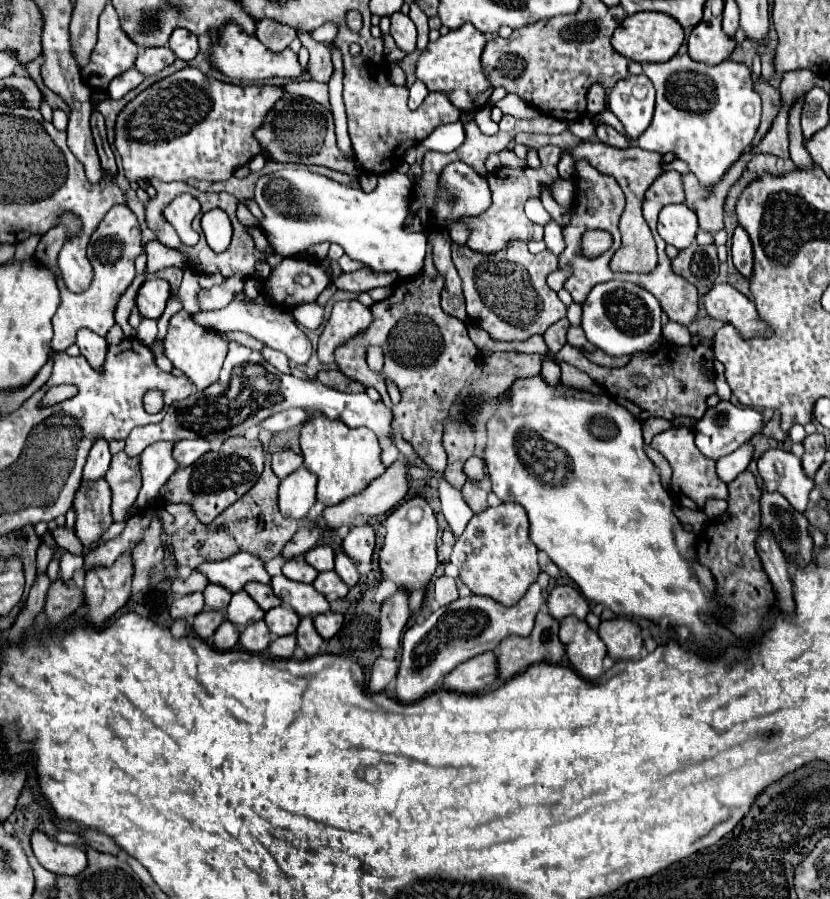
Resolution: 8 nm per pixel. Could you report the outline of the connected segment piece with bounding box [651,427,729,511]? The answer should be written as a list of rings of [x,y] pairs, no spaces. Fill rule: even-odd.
[[[673,427],[673,429],[667,429],[659,435],[655,435],[653,441],[651,441],[651,447],[657,449],[669,461],[669,465],[673,469],[673,479],[671,479],[671,487],[669,487],[669,493],[671,493],[673,501],[681,507],[699,511],[699,509],[703,509],[707,499],[711,499],[711,497],[727,499],[729,493],[727,493],[727,485],[717,477],[715,461],[703,457],[701,451],[695,447],[693,439],[695,439],[695,435],[693,435],[691,429]]]

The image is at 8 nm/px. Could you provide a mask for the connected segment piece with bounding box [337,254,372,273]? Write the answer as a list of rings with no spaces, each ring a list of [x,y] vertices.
[[[346,254],[339,258],[337,262],[341,270],[345,270],[345,273],[353,272],[360,269],[367,269],[369,271],[372,271],[371,269],[369,269],[369,267],[365,267],[365,265],[363,265],[362,263],[359,263],[358,261],[353,261]]]

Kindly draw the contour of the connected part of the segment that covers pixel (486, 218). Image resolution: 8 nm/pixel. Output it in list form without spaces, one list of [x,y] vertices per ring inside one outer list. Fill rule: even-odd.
[[[553,145],[541,147],[539,149],[541,167],[537,171],[531,169],[531,167],[525,167],[525,169],[503,167],[503,169],[491,173],[487,177],[487,181],[489,181],[489,189],[491,189],[491,195],[493,195],[493,205],[489,205],[489,209],[485,209],[481,215],[477,215],[473,219],[461,219],[469,227],[467,247],[471,247],[473,251],[481,251],[481,253],[495,253],[495,251],[503,249],[511,239],[541,241],[543,239],[543,227],[537,225],[537,223],[531,223],[527,219],[523,207],[525,207],[527,199],[541,197],[541,187],[543,185],[547,185],[551,189],[553,183],[559,179],[557,163],[559,163],[563,151],[565,149],[553,147]]]

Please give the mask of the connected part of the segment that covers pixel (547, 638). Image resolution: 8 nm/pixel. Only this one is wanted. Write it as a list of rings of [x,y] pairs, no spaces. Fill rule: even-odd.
[[[539,611],[529,637],[507,637],[499,645],[499,681],[521,673],[533,663],[561,663],[565,647],[557,637],[559,621]]]

